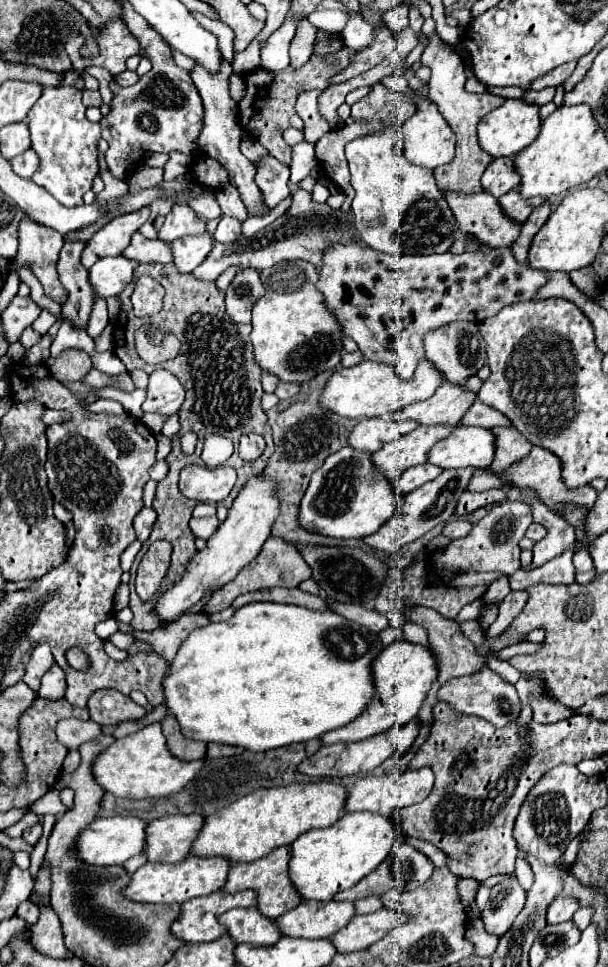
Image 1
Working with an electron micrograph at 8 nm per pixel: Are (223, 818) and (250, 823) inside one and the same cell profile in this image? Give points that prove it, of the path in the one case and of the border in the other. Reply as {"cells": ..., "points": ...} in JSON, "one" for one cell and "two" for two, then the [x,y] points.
{"cells":"one","points":[[250,817]]}

